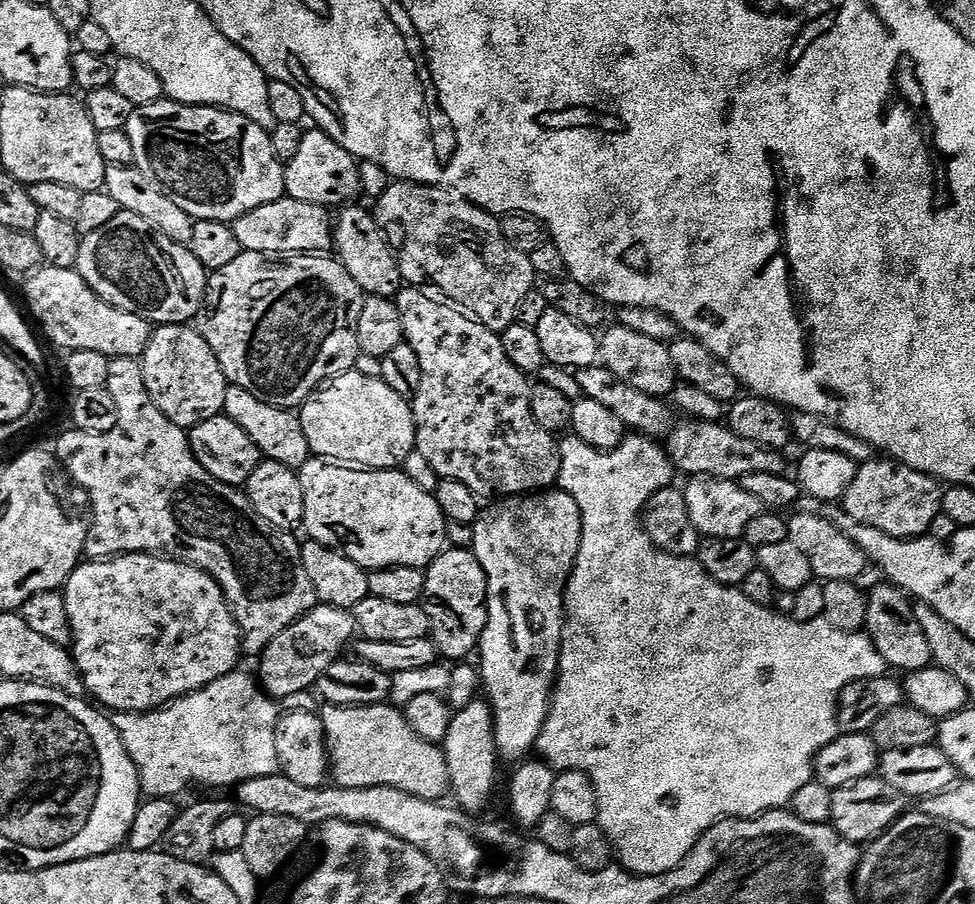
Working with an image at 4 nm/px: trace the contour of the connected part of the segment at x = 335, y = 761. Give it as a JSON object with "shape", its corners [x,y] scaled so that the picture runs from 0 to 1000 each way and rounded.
{"shape":[[[397,778],[381,779],[370,783],[352,783],[346,779],[333,782],[327,789],[327,796],[332,802],[335,819],[335,838],[338,842],[338,858],[350,872],[407,872],[428,881],[433,885],[450,886],[454,876],[461,875],[458,858],[458,838],[448,824],[437,821],[421,808],[413,787]]]}

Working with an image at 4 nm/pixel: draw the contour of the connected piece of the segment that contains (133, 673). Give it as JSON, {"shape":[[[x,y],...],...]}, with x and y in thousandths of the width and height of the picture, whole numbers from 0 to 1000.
{"shape":[[[131,611],[128,615],[83,622],[72,635],[64,654],[68,666],[68,679],[72,679],[74,694],[72,720],[74,727],[78,729],[78,739],[86,748],[89,769],[108,784],[115,788],[157,788],[159,783],[166,783],[178,774],[185,774],[197,765],[215,759],[215,754],[224,754],[224,750],[243,742],[245,735],[242,733],[245,732],[246,726],[248,727],[248,705],[246,694],[238,683],[238,669],[235,668],[221,639],[208,633],[202,624],[192,624],[190,619],[173,617],[167,613]]]}

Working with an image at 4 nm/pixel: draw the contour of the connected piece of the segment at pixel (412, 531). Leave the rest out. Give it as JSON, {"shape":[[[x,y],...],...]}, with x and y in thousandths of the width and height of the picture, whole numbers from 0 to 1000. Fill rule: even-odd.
{"shape":[[[318,507],[306,519],[312,543],[311,587],[315,596],[330,600],[355,617],[367,622],[367,626],[385,631],[404,626],[425,626],[438,629],[453,613],[459,602],[461,576],[455,574],[453,560],[449,560],[444,545],[425,538],[412,520],[370,520],[331,507]]]}

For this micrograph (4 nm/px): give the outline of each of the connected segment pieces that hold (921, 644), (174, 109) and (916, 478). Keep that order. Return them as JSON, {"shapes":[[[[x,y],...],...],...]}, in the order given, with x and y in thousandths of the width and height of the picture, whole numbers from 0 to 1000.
{"shapes":[[[[906,645],[889,656],[888,701],[896,710],[901,723],[905,723],[912,740],[920,739],[923,746],[930,746],[953,738],[956,735],[954,713],[950,711],[950,701],[946,701],[946,692],[942,692],[942,684],[937,684],[936,665],[918,646]]],[[[169,108],[162,113],[154,113],[153,115],[141,117],[137,126],[133,126],[133,135],[129,145],[133,153],[133,158],[137,162],[138,185],[145,186],[155,199],[167,206],[172,217],[178,219],[178,223],[183,223],[183,228],[187,228],[187,232],[191,232],[191,237],[195,237],[198,243],[240,246],[248,237],[252,237],[256,232],[265,232],[265,228],[273,228],[282,221],[292,220],[291,181],[281,170],[281,162],[279,160],[276,143],[256,135],[256,131],[252,131],[248,126],[231,124],[228,119],[210,119],[199,115],[184,115],[182,111]]],[[[895,507],[879,517],[876,533],[872,533],[872,542],[868,542],[864,561],[872,573],[882,580],[896,582],[896,586],[905,586],[905,591],[913,591],[922,597],[938,597],[951,594],[954,577],[962,573],[965,543],[965,532],[958,527],[914,507]]]]}

